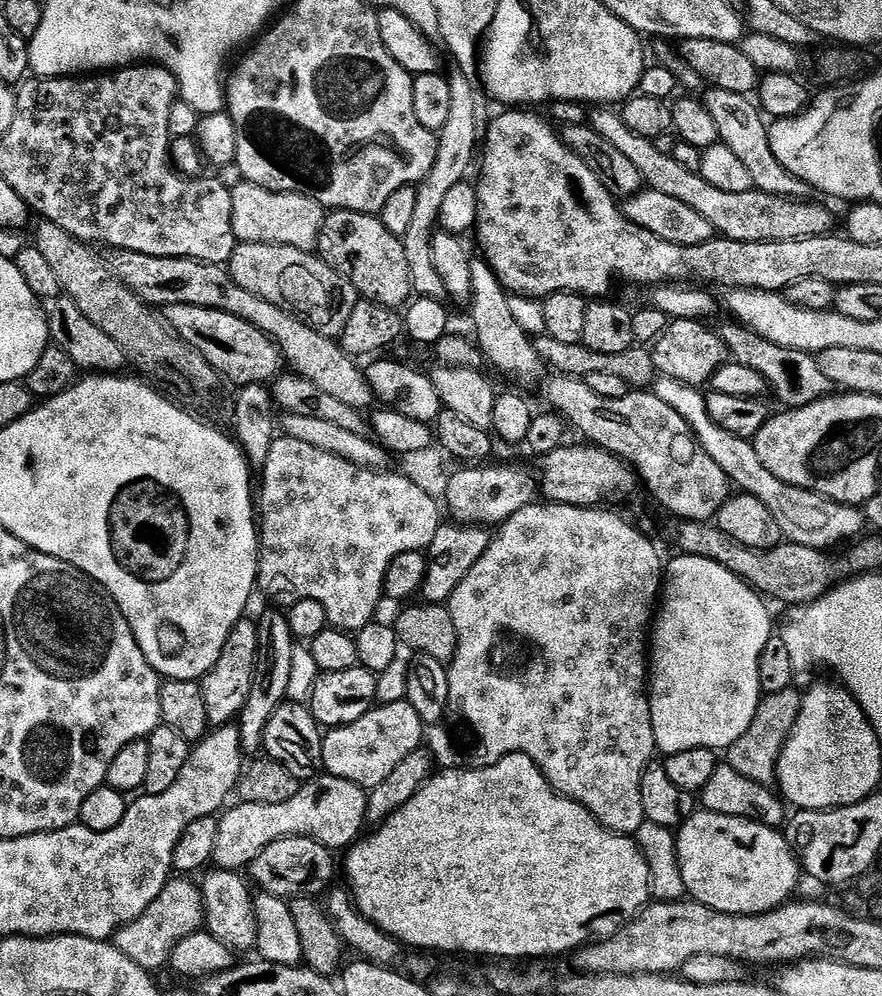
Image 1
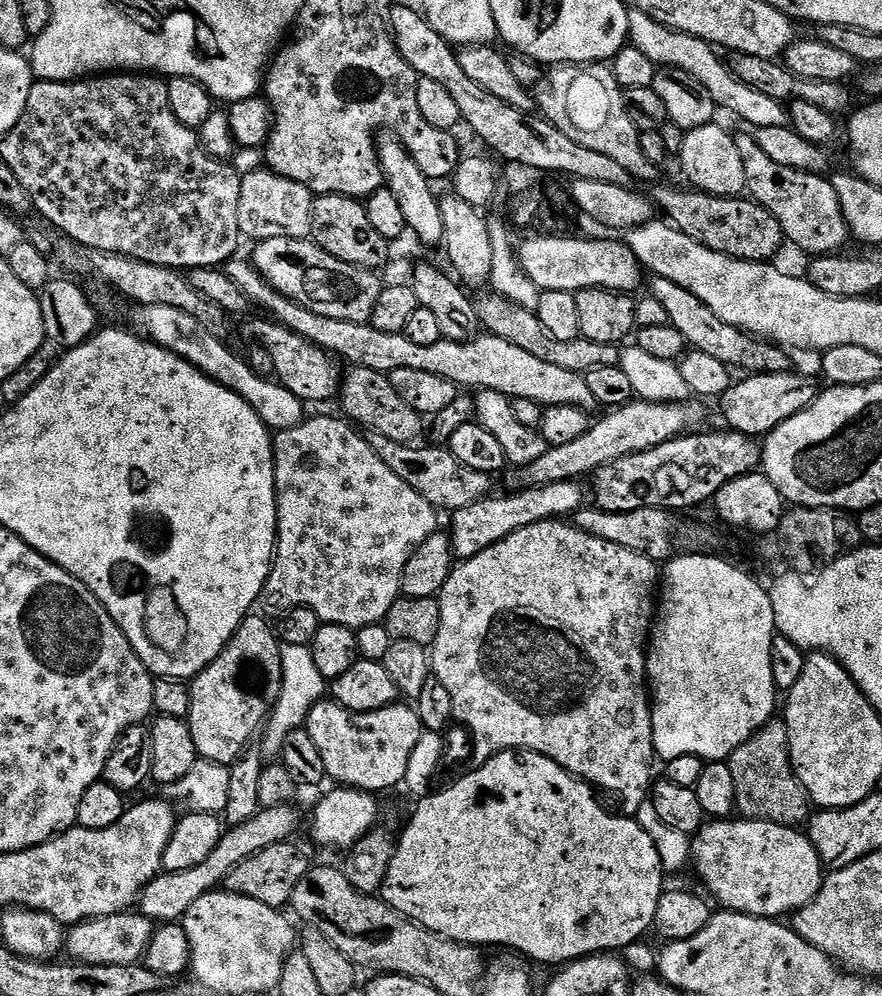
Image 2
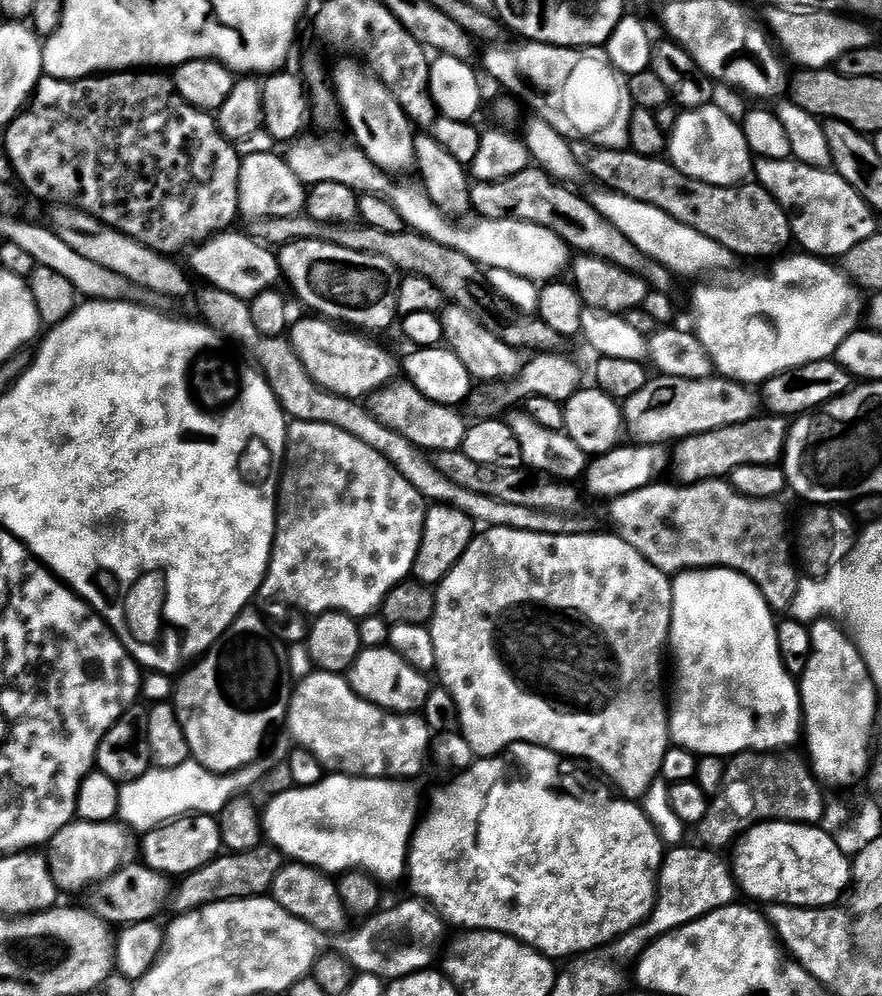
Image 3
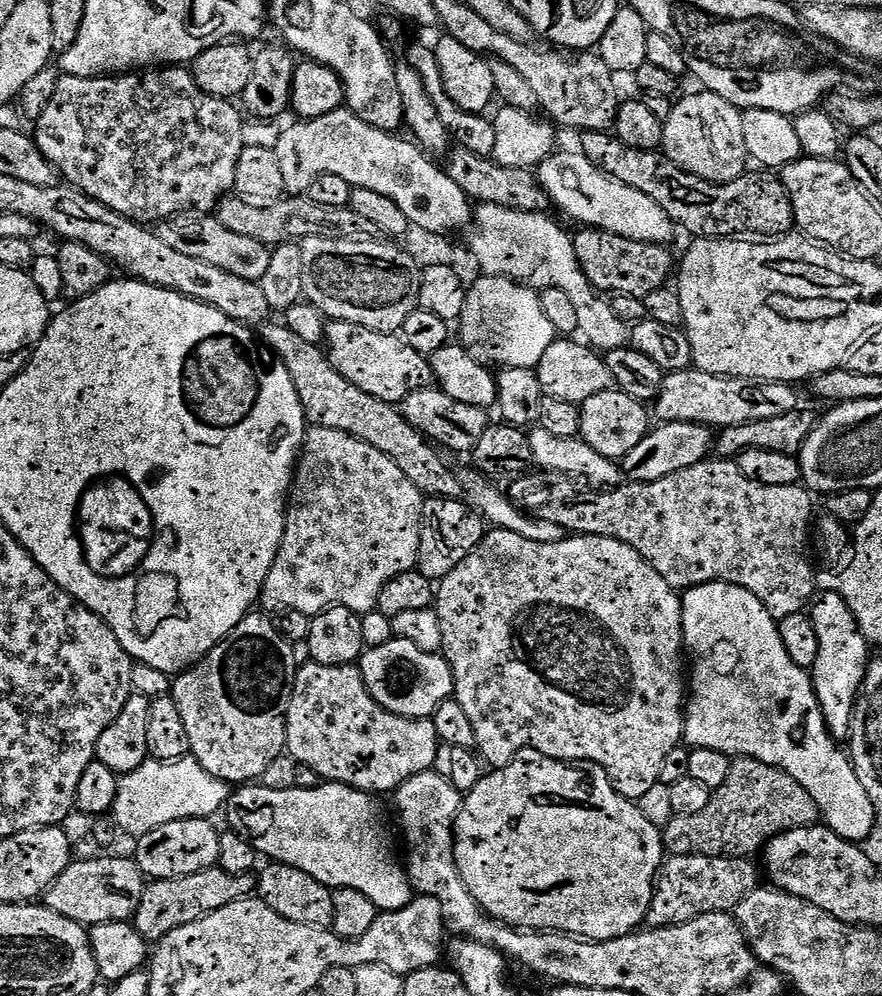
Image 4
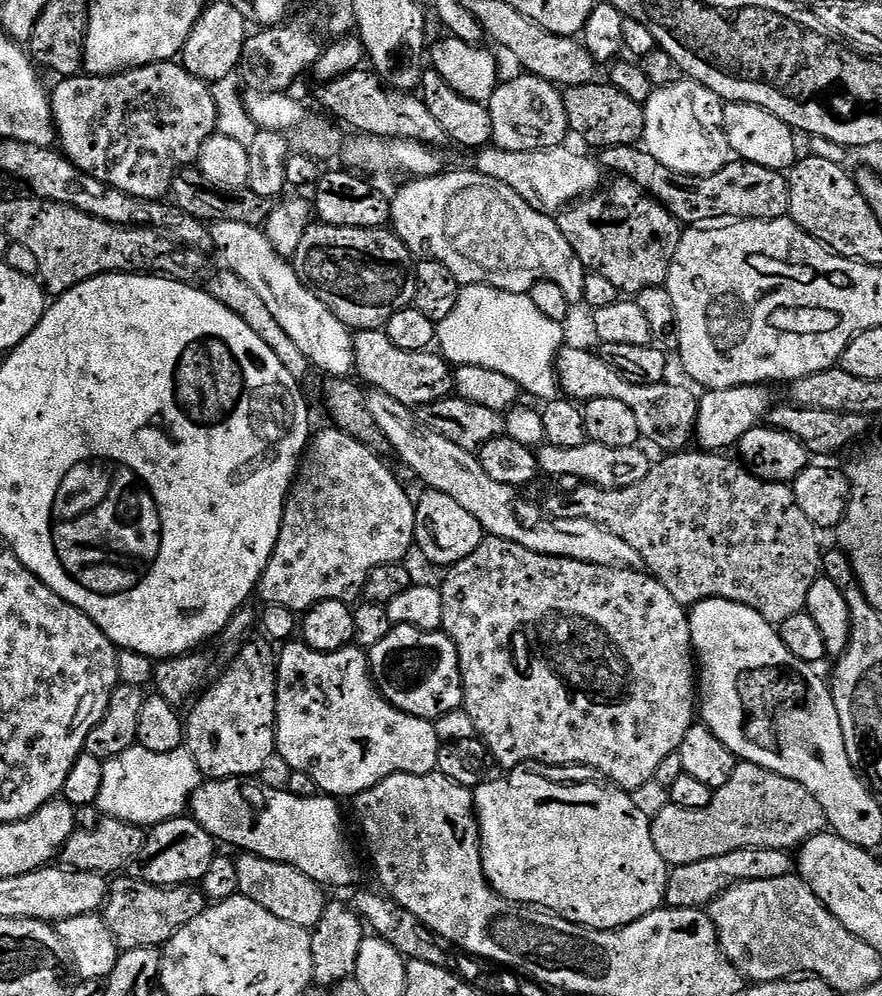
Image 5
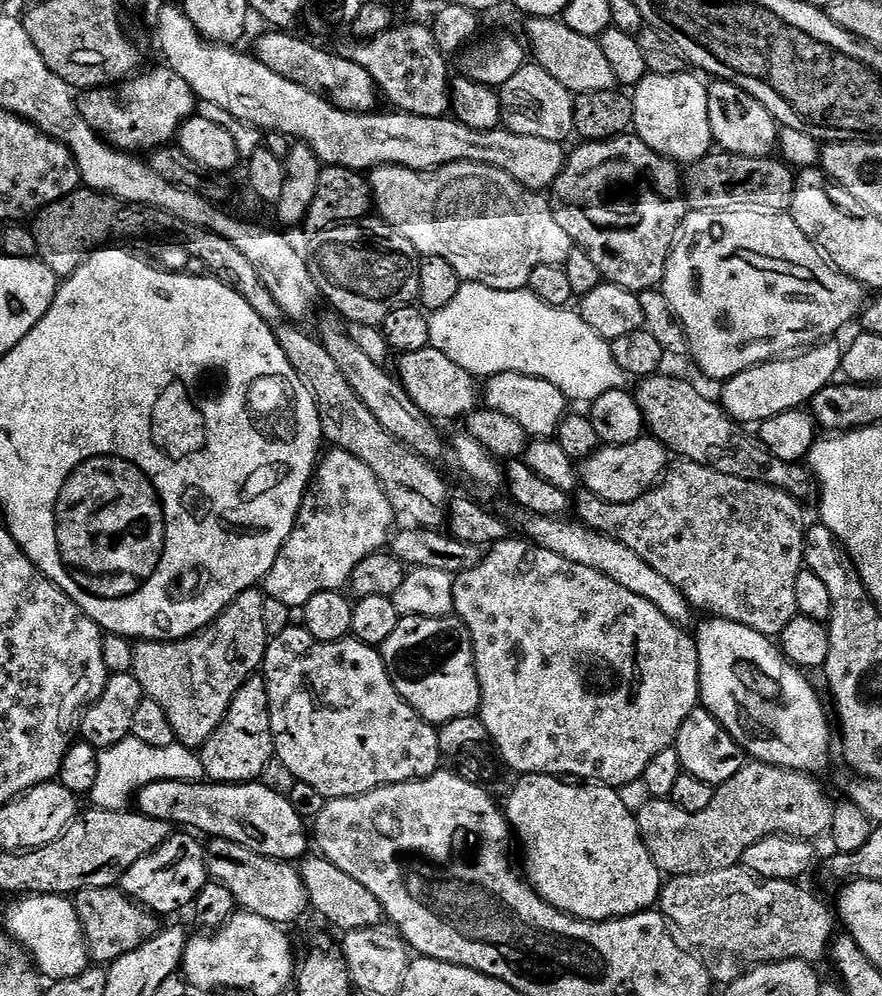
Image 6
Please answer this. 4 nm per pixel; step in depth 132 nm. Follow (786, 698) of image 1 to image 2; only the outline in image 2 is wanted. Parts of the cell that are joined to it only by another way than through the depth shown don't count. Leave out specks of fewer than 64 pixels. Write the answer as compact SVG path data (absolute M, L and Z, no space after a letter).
M773 718L764 724L727 761L736 791L735 811L749 820L765 820L787 828L799 829L807 825L810 815L808 791L800 784L792 770L788 753L788 727L783 719Z

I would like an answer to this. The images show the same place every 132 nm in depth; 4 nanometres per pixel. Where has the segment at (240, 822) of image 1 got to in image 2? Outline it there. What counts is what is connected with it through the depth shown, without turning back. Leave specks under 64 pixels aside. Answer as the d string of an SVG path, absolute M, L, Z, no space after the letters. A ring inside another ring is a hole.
M293 805L264 808L258 811L252 819L227 829L219 840L210 856L198 867L178 872L160 872L147 884L138 897L138 908L141 915L147 916L154 922L179 921L190 905L206 893L219 887L230 869L245 858L253 856L266 846L285 843L292 838L298 826L298 816ZM140 904L140 905L139 905Z

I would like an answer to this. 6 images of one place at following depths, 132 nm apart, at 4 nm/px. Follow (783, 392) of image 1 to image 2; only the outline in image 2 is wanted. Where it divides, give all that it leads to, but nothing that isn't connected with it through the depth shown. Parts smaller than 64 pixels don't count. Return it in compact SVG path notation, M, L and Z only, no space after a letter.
M652 276L650 284L651 282L650 296L666 310L668 324L682 334L689 349L702 354L710 354L710 358L732 368L735 366L742 368L744 369L742 371L750 374L780 373L791 369L792 364L790 364L789 358L791 355L785 349L753 338L742 329L722 322L722 318L718 318L718 314L714 314L714 310L710 310L710 306L706 306L706 302L702 302L702 298L694 298L694 294L690 294L690 290L682 290L682 286L678 286L678 282L670 282L670 278L661 276Z

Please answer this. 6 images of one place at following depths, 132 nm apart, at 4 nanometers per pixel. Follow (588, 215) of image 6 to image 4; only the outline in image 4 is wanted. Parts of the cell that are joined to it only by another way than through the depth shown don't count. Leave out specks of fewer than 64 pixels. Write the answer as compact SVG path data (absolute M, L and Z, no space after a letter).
M580 230L580 233L572 236L572 245L580 269L600 294L643 298L652 291L663 289L669 283L670 273L674 268L674 260L672 264L672 256L665 245L622 238L612 232Z

